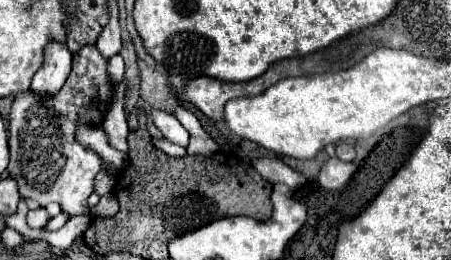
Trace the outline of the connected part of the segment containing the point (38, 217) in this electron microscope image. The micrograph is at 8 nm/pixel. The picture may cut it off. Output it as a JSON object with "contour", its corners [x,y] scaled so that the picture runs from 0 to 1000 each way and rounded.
{"contour":[[[93,796],[80,808],[64,808],[58,850],[62,873],[71,873],[71,881],[89,881],[89,873],[98,873],[98,865],[106,858],[106,819],[102,819],[102,804]]]}

